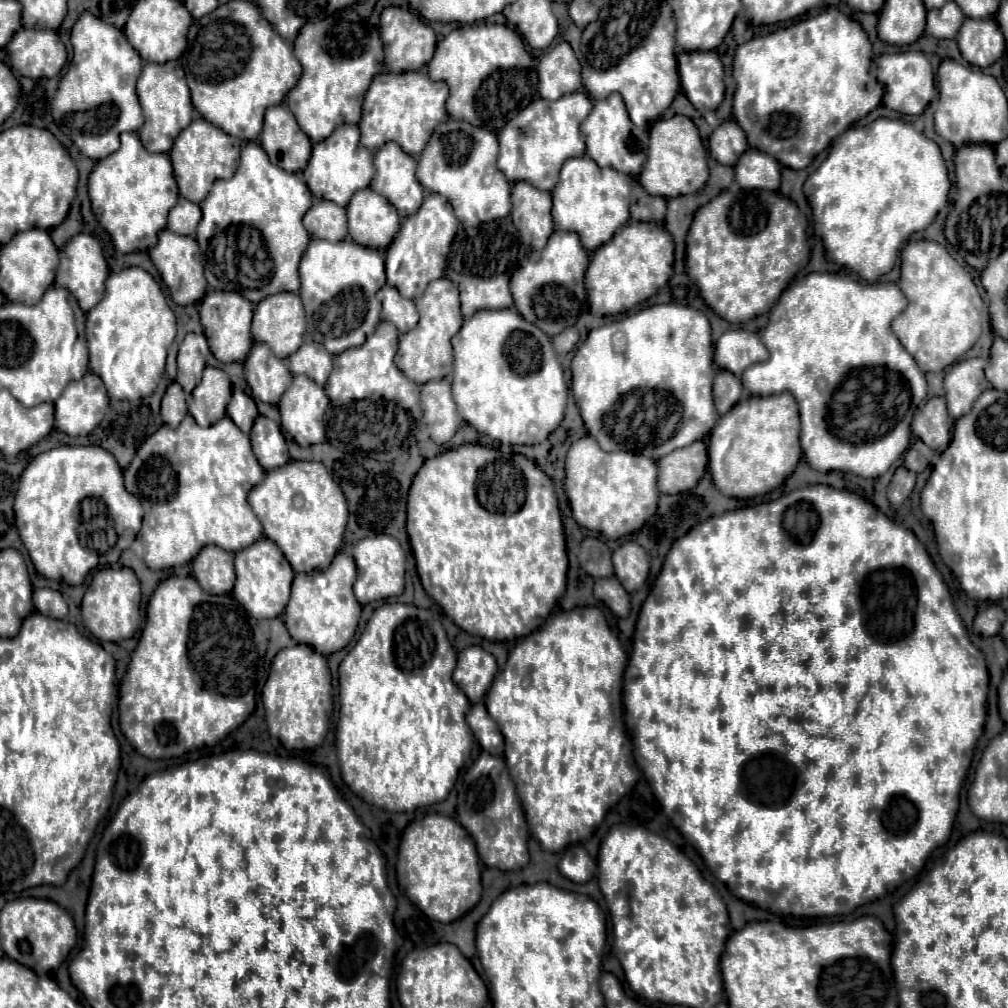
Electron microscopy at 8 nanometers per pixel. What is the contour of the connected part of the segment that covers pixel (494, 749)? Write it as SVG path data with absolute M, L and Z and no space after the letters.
M473 704L467 714L467 724L475 736L475 740L481 744L481 748L489 754L503 756L503 734L497 728L497 722L489 716L485 704Z

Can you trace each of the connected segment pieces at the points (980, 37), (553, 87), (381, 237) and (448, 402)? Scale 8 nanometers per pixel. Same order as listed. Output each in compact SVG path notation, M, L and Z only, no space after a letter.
M967 18L957 34L959 50L963 58L979 68L987 68L997 62L1005 52L1005 38L999 24L991 18L973 20Z
M567 42L555 44L537 64L539 94L545 100L559 100L565 94L583 90L581 66Z
M363 188L347 206L349 238L365 248L385 250L399 230L399 214L385 196Z
M433 380L421 386L421 404L423 404L423 424L427 426L429 436L437 444L445 444L463 424L461 414L451 396L451 380Z

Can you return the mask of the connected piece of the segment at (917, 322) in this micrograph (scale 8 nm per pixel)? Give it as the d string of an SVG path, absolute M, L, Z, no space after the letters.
M911 240L901 252L899 288L905 292L909 304L905 312L893 320L893 332L923 372L941 372L979 340L983 300L969 272L965 272L945 246L933 240Z

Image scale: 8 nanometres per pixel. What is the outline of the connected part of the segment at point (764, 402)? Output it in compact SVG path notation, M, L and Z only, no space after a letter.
M793 394L749 396L737 402L709 436L709 472L717 490L731 498L763 496L785 482L801 458L799 410Z

